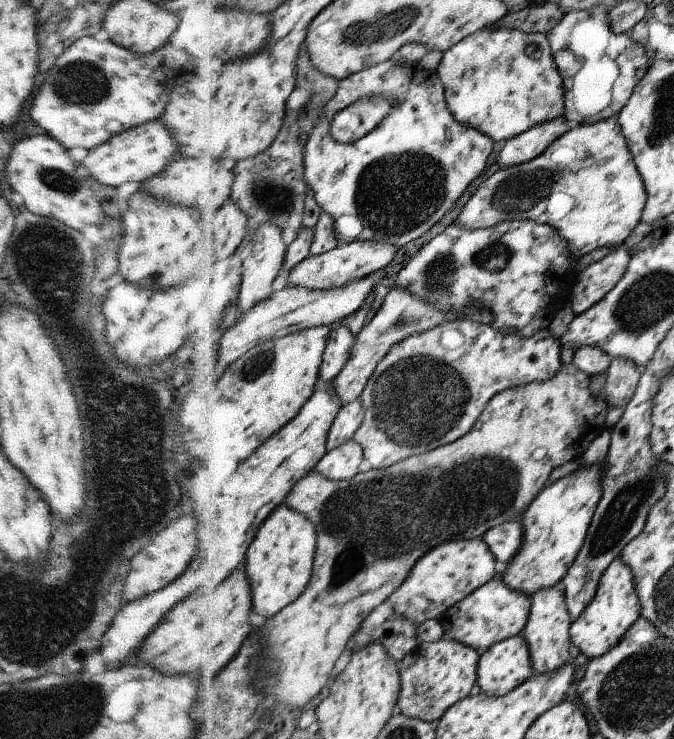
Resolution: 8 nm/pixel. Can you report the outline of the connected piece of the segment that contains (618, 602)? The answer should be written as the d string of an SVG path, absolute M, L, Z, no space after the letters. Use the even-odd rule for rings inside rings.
M616 558L599 581L595 598L572 623L571 635L575 652L582 653L589 659L606 655L611 648L620 644L625 633L641 616L642 602L635 589L635 575L622 559Z

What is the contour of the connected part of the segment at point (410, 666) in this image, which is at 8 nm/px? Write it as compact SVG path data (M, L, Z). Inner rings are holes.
M444 637L438 642L423 642L400 662L403 687L399 707L409 717L439 723L443 716L462 698L470 694L476 684L478 651L461 642Z

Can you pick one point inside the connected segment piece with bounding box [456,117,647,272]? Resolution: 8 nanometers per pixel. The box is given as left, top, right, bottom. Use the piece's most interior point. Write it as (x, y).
(586, 185)

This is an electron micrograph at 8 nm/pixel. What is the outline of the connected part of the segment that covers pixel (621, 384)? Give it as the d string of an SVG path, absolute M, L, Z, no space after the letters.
M613 358L611 366L605 372L607 379L602 390L608 406L616 409L626 407L639 386L639 378L643 372L644 369L631 360Z

